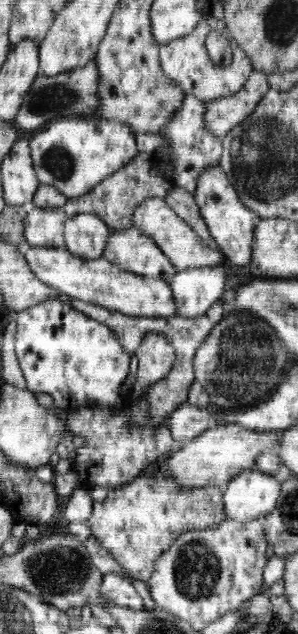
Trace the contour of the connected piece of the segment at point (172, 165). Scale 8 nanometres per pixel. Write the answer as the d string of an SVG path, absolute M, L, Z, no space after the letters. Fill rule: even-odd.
M185 94L180 111L174 113L174 117L164 125L164 129L158 135L165 137L169 145L162 150L157 150L155 155L162 161L167 178L183 187L188 193L195 195L196 185L200 175L211 166L218 166L223 153L223 143L215 137L208 126L204 124L204 105L195 95Z

